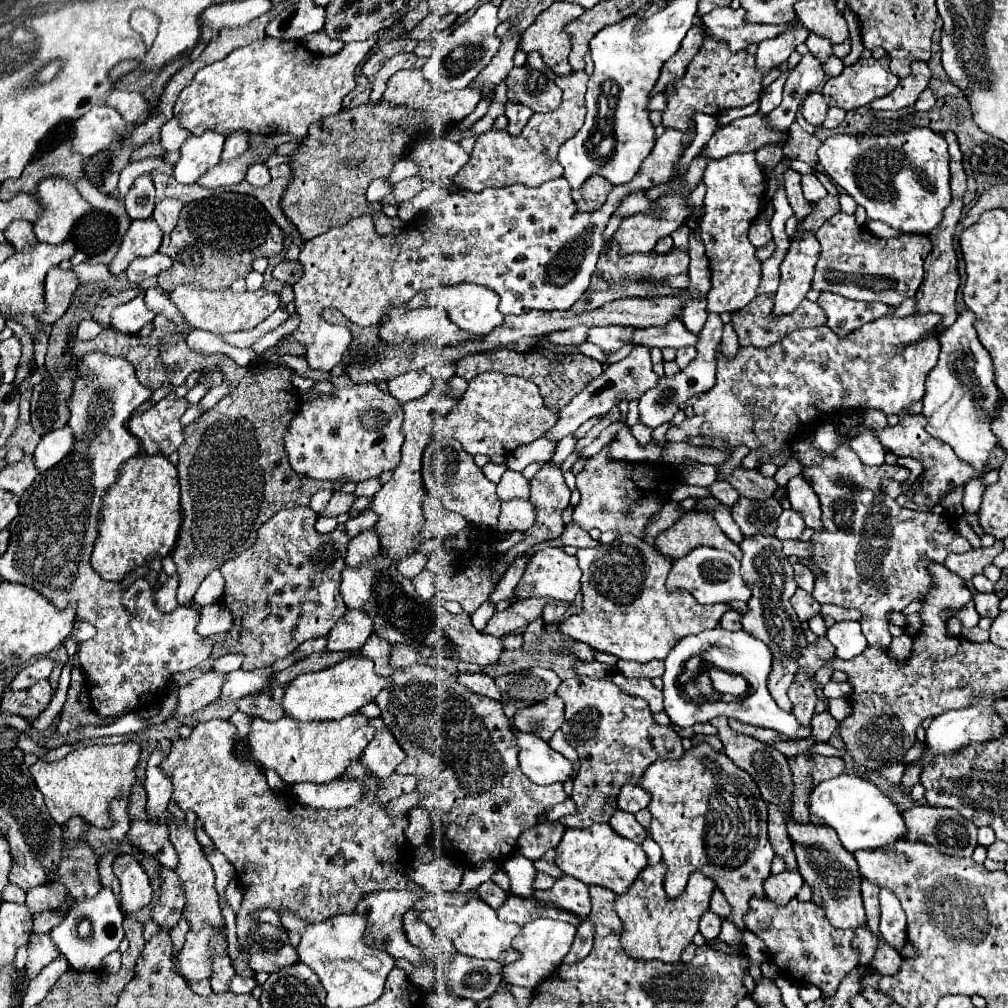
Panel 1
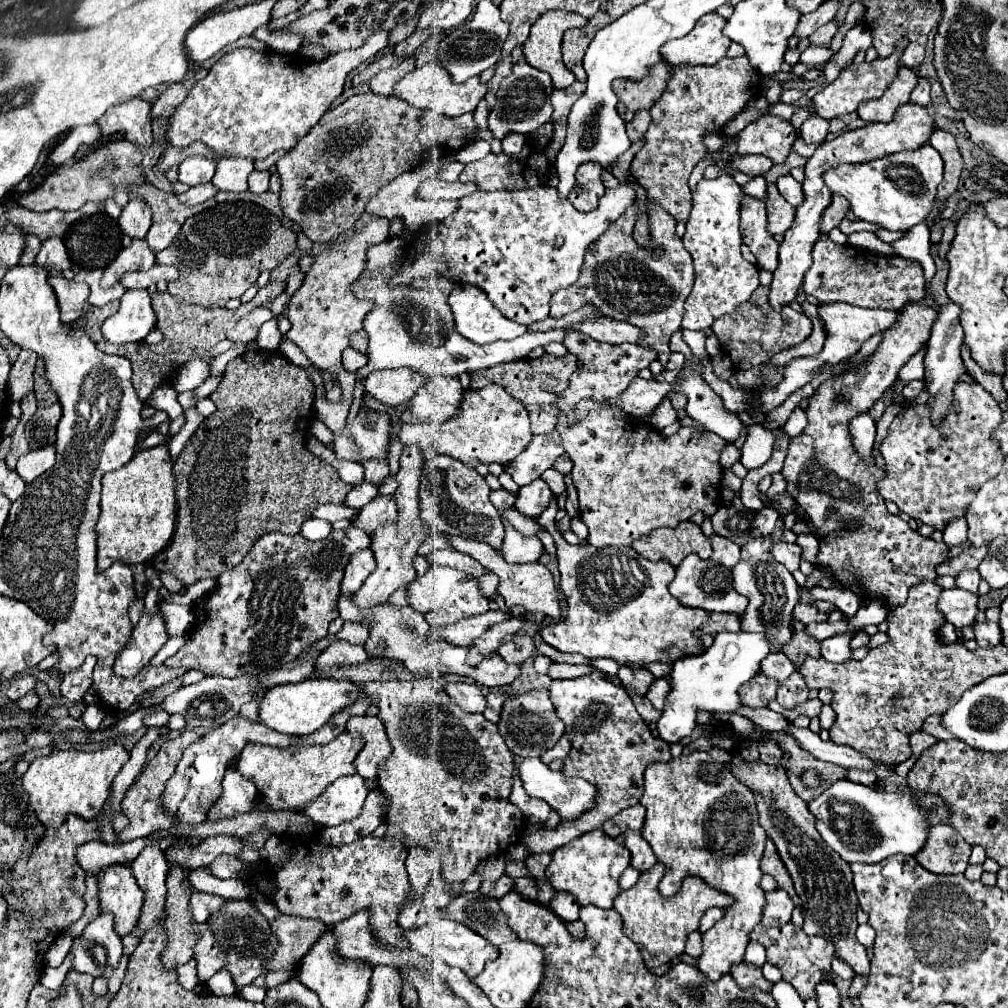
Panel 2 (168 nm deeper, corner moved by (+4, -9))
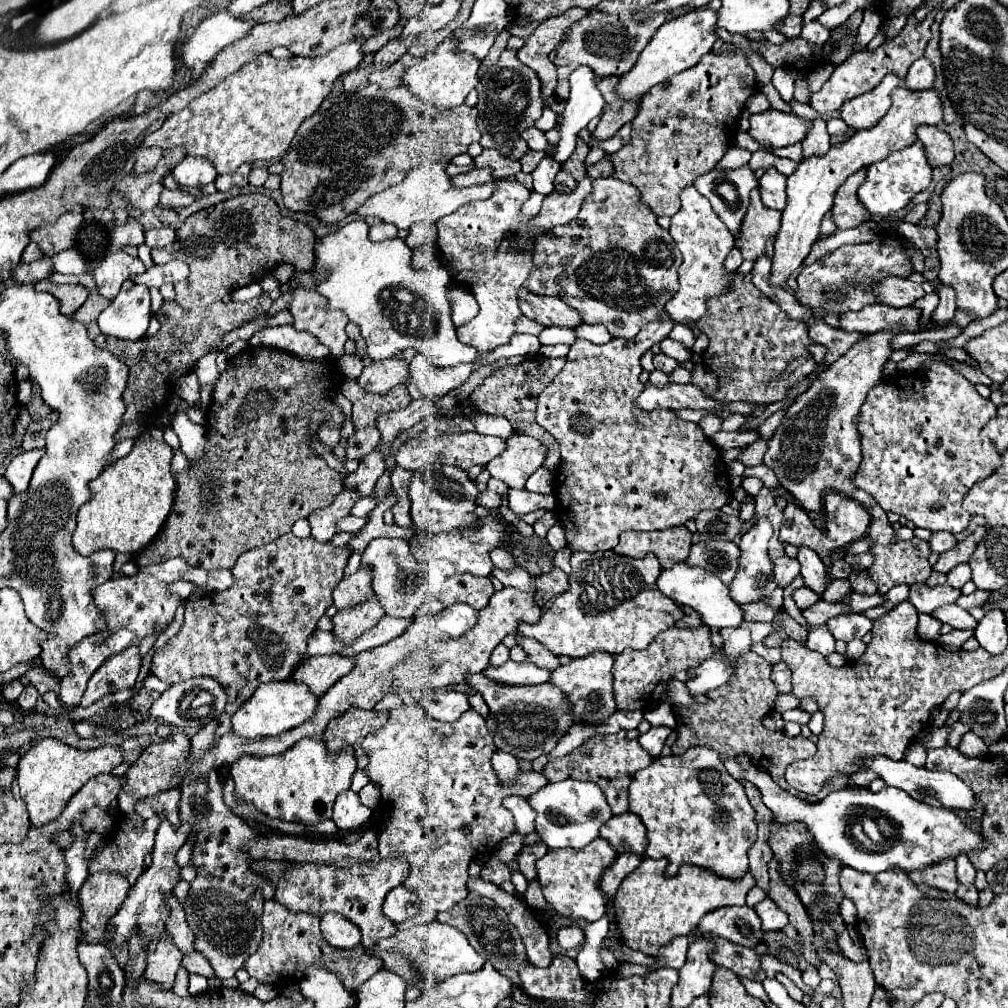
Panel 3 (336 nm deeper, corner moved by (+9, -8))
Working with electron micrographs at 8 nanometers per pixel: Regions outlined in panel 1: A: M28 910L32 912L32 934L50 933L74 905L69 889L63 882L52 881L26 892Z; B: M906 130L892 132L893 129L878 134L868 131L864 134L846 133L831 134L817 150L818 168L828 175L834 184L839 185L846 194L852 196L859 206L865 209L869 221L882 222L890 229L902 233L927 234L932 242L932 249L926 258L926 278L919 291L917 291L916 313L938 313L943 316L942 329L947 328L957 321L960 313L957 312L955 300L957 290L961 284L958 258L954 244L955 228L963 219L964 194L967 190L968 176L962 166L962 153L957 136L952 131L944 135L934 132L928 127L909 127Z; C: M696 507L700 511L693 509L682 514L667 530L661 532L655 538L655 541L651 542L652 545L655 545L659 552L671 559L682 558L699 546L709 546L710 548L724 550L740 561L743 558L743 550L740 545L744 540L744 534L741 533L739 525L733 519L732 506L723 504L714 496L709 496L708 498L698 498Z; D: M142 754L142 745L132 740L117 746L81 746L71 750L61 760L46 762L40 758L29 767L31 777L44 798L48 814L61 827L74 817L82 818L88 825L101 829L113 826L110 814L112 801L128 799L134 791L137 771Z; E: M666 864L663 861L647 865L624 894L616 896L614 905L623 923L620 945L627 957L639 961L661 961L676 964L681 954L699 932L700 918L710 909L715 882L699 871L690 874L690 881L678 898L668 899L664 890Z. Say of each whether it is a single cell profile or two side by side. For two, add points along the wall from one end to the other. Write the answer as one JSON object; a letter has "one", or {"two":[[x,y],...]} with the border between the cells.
{"A":{"two":[[32,913],[44,910],[55,910],[63,913]]},"B":{"two":[[944,135],[949,154],[951,199],[943,211],[940,223],[929,234]]},"C":{"two":[[700,510],[706,511],[730,539],[740,544]]},"D":"one","E":"one"}

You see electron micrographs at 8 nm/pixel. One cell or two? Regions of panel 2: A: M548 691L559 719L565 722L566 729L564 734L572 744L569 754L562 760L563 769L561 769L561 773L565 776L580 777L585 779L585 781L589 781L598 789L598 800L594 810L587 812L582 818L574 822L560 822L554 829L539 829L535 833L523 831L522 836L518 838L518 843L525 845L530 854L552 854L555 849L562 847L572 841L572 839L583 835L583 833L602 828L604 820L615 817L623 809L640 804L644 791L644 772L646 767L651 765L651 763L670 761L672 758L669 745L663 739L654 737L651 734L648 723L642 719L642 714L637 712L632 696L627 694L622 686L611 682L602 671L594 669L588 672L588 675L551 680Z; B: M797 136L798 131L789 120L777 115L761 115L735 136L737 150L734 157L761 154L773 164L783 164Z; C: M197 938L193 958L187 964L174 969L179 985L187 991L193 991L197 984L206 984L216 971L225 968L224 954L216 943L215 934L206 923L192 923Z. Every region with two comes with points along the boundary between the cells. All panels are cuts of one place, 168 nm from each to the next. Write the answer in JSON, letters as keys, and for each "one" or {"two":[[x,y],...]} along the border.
{"A":"one","B":"one","C":{"two":[[193,957],[196,970],[200,983]]}}

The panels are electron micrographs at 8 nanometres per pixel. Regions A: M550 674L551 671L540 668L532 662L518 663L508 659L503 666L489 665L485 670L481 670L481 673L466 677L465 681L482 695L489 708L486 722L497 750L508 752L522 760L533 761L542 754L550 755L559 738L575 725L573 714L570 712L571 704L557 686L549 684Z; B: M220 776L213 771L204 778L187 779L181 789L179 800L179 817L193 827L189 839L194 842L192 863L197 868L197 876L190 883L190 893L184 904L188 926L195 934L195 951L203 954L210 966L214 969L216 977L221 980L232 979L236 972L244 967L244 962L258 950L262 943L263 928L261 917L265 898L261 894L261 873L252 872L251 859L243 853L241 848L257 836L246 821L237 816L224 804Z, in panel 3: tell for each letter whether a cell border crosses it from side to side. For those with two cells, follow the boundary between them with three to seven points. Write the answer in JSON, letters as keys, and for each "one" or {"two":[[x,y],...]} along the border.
{"A":{"two":[[481,673],[493,681],[506,685],[548,683]]},"B":"one"}

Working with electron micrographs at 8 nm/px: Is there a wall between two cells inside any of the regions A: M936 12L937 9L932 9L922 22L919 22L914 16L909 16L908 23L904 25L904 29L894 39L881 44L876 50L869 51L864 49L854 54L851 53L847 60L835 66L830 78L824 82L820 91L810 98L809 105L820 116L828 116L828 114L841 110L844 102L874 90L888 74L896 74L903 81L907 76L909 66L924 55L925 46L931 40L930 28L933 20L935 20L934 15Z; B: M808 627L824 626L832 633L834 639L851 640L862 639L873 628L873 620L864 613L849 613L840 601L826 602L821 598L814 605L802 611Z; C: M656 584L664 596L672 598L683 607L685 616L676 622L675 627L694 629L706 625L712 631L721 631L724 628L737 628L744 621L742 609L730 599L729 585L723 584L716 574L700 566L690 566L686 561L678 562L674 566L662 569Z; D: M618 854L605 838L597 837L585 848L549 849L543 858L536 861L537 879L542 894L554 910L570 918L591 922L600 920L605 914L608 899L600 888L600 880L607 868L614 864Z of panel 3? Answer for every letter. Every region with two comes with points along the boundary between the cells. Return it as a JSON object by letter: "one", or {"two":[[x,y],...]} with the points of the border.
{"A":"one","B":{"two":[[847,612],[830,617],[822,625]]},"C":{"two":[[683,607],[690,606],[699,615],[703,624]]},"D":"one"}

